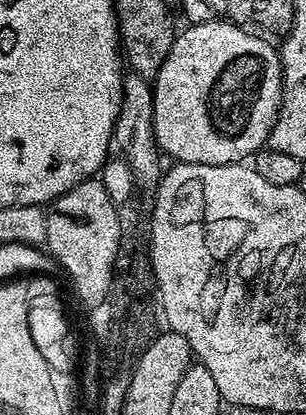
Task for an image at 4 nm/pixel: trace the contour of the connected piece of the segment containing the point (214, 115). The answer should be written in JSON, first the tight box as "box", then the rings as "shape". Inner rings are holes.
{"box":[152,18,281,164],"shape":[[[214,18],[202,24],[189,24],[186,32],[178,31],[173,38],[173,45],[163,62],[163,66],[157,71],[156,80],[152,81],[153,89],[153,125],[155,126],[155,138],[162,153],[166,157],[174,156],[174,161],[182,164],[240,164],[248,161],[266,147],[269,132],[273,129],[273,123],[277,121],[277,111],[281,108],[281,54],[276,47],[273,48],[256,31],[248,27],[234,24],[228,19]]]}

